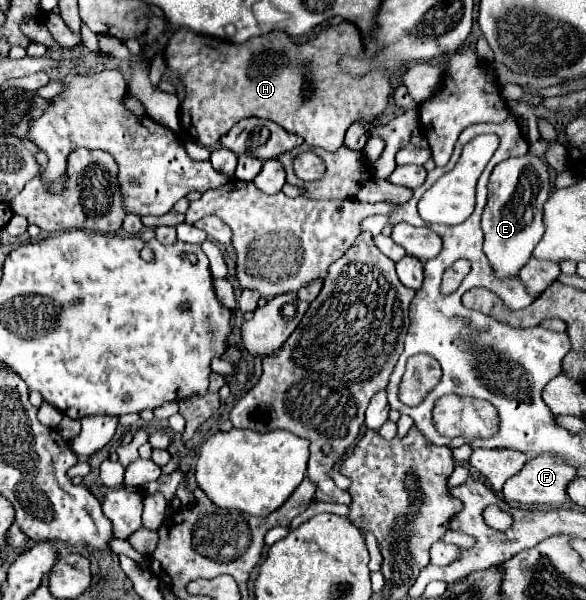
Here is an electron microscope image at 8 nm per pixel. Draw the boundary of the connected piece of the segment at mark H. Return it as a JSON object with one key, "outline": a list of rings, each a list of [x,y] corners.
{"outline":[[[349,21],[299,45],[285,31],[271,31],[237,45],[181,27],[169,39],[163,57],[185,85],[181,125],[195,143],[205,147],[213,147],[239,119],[261,117],[293,135],[301,135],[313,147],[337,151],[347,127],[357,119],[373,121],[383,113],[393,91],[383,67],[359,77],[341,69],[343,57],[367,57],[363,37]]]}

